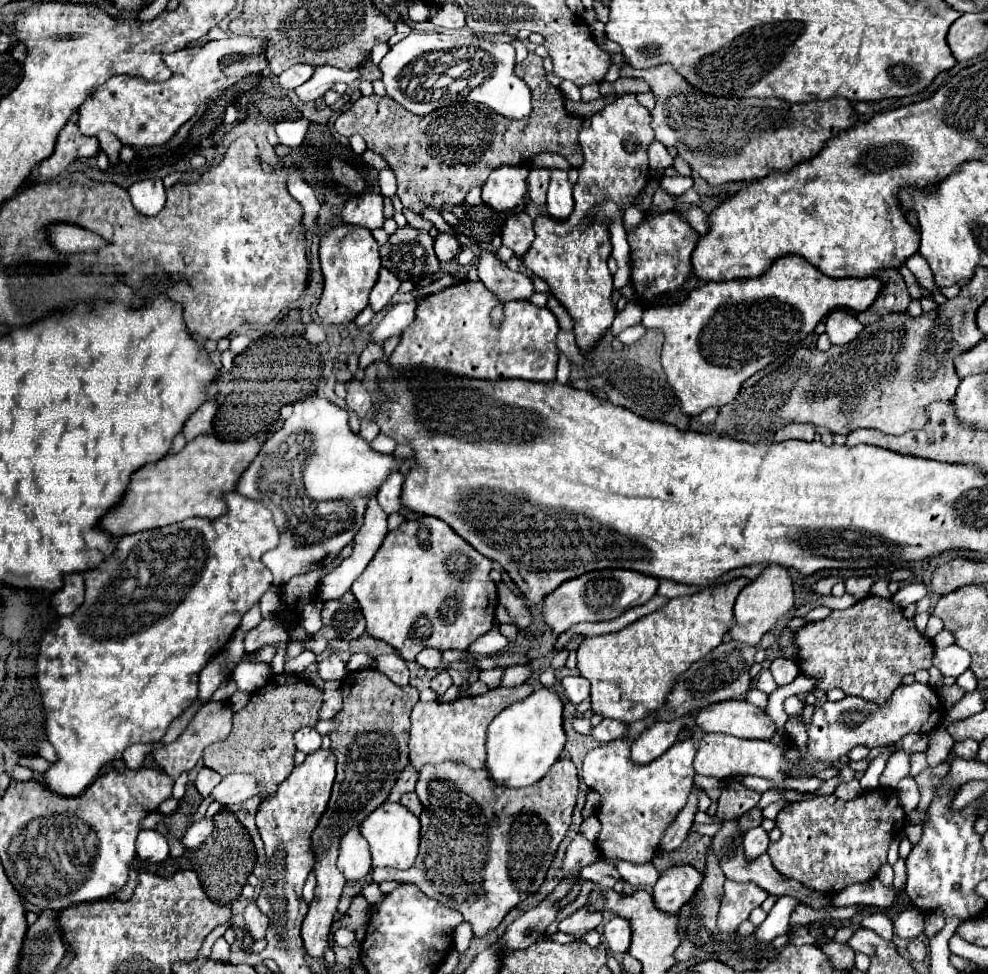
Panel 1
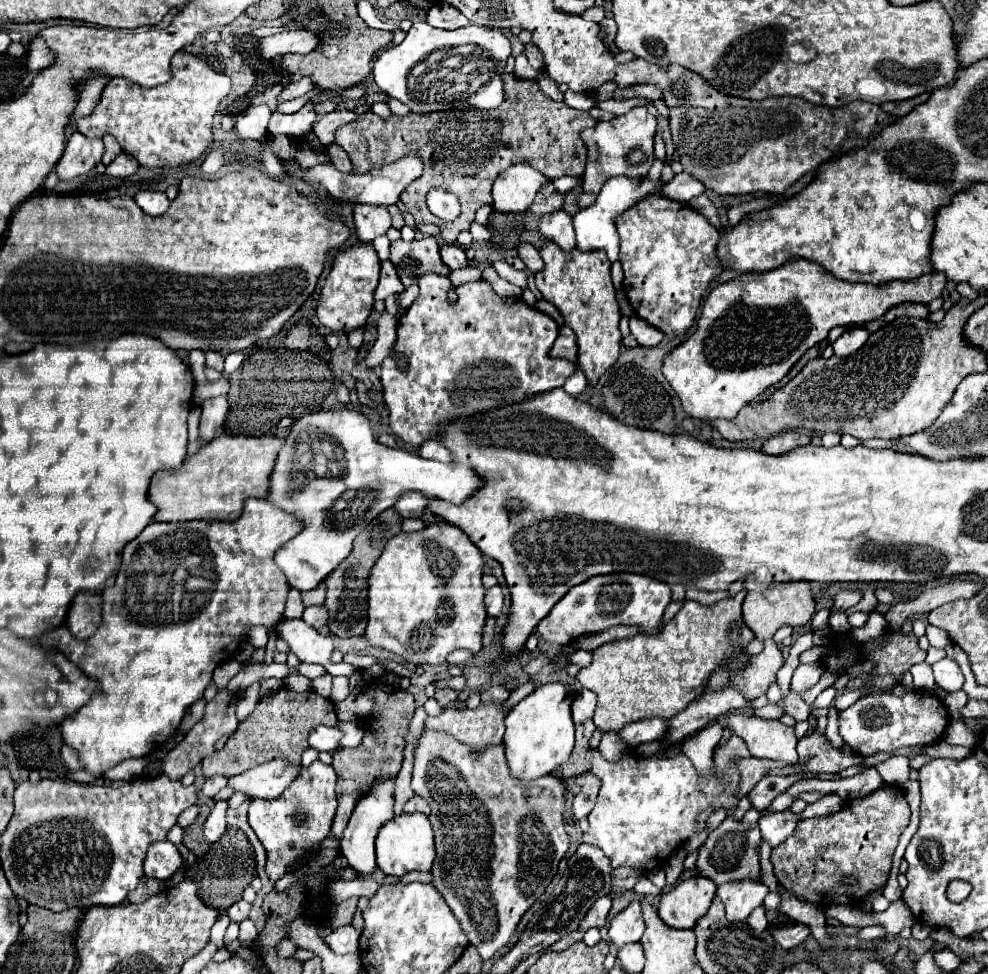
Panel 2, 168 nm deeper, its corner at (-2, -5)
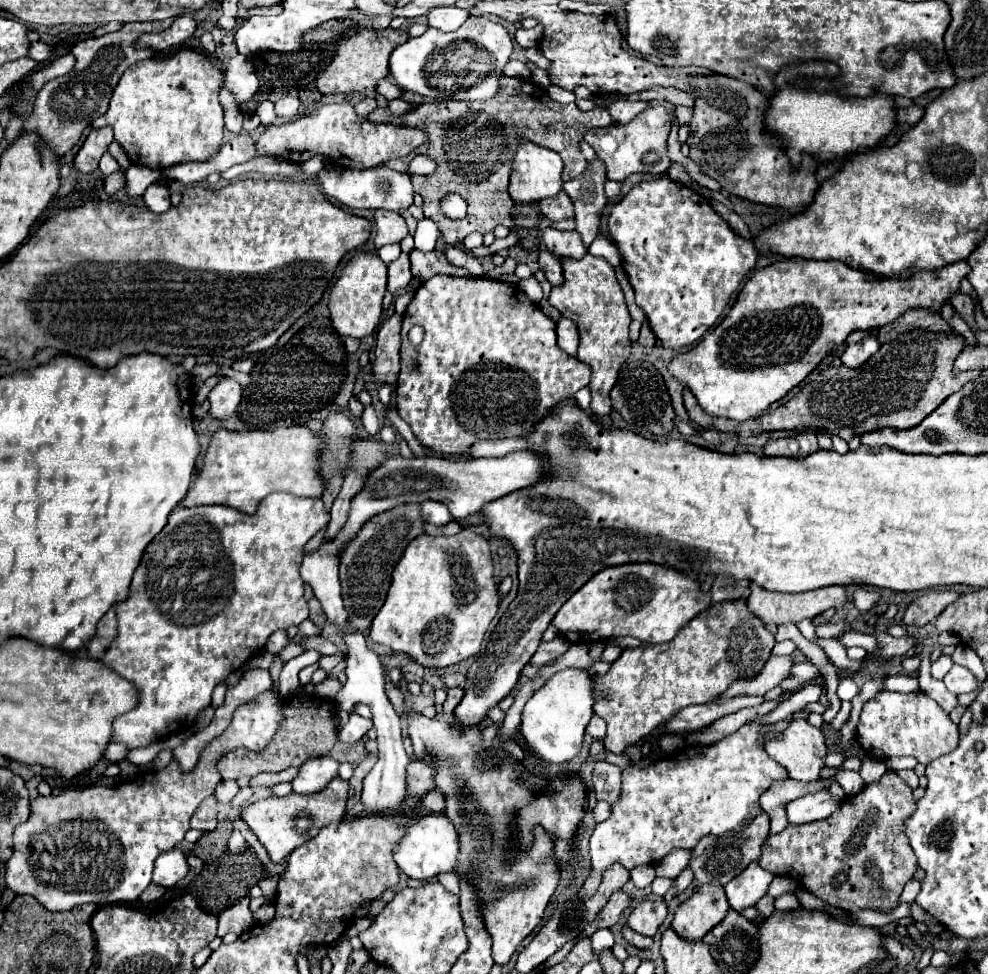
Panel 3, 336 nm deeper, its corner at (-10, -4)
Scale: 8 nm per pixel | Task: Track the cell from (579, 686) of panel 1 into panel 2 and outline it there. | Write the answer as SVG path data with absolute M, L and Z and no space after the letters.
M582 689L572 703L574 721L584 723L586 719L590 719L594 715L594 707L596 707L596 693L588 691L588 689Z

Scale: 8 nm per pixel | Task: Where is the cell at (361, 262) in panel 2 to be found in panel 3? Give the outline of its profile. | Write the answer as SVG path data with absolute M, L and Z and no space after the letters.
M370 252L356 254L344 268L330 294L330 320L340 336L366 338L374 332L382 316L382 298L386 292L386 264Z

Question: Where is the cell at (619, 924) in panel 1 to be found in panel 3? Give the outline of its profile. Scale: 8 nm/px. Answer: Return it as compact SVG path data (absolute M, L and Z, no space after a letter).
M640 902L628 916L626 926L644 936L654 936L658 932L660 924L664 922L664 918L666 918L664 902Z

